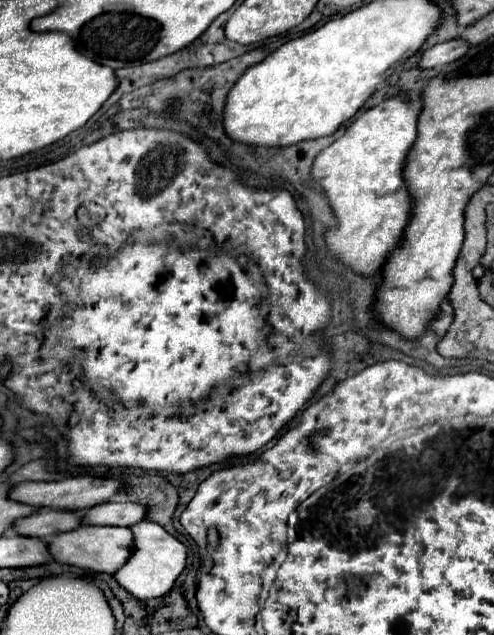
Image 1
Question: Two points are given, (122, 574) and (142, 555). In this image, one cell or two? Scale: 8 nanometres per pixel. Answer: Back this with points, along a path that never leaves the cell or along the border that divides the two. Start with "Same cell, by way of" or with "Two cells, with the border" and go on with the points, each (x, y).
Same cell, by way of (133, 567)

